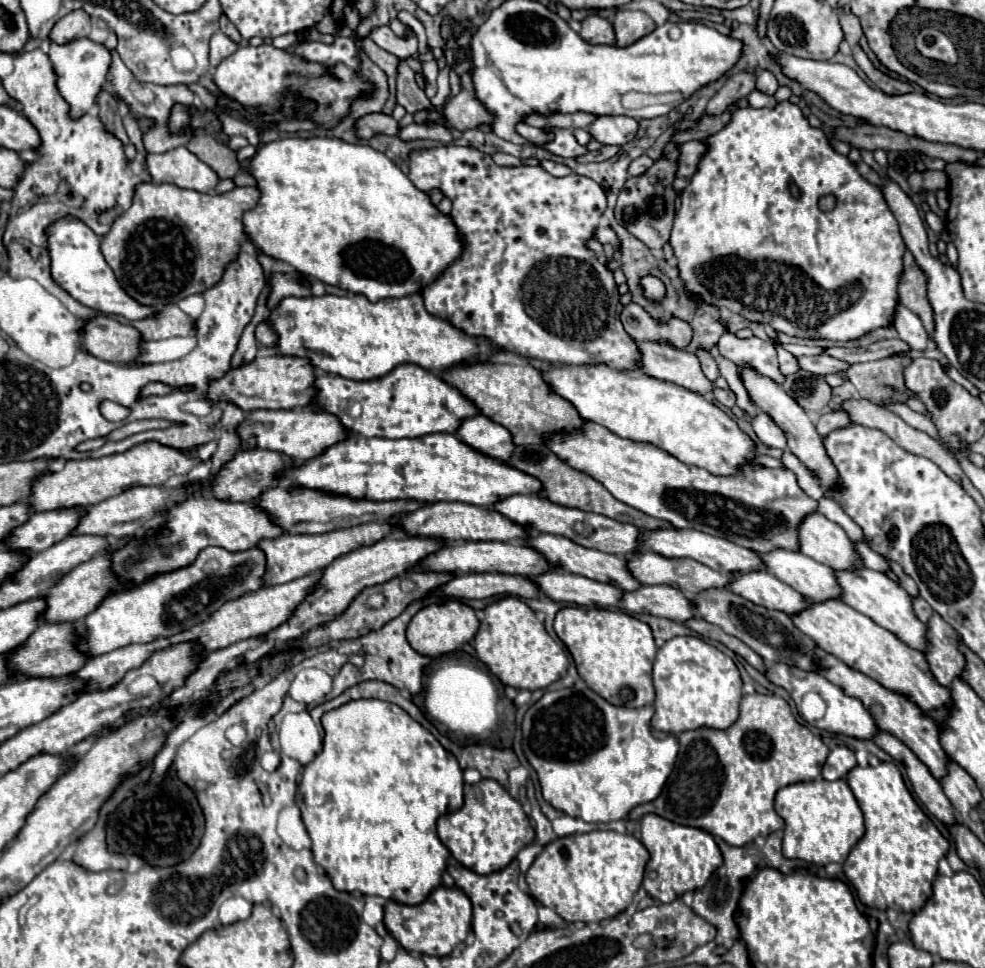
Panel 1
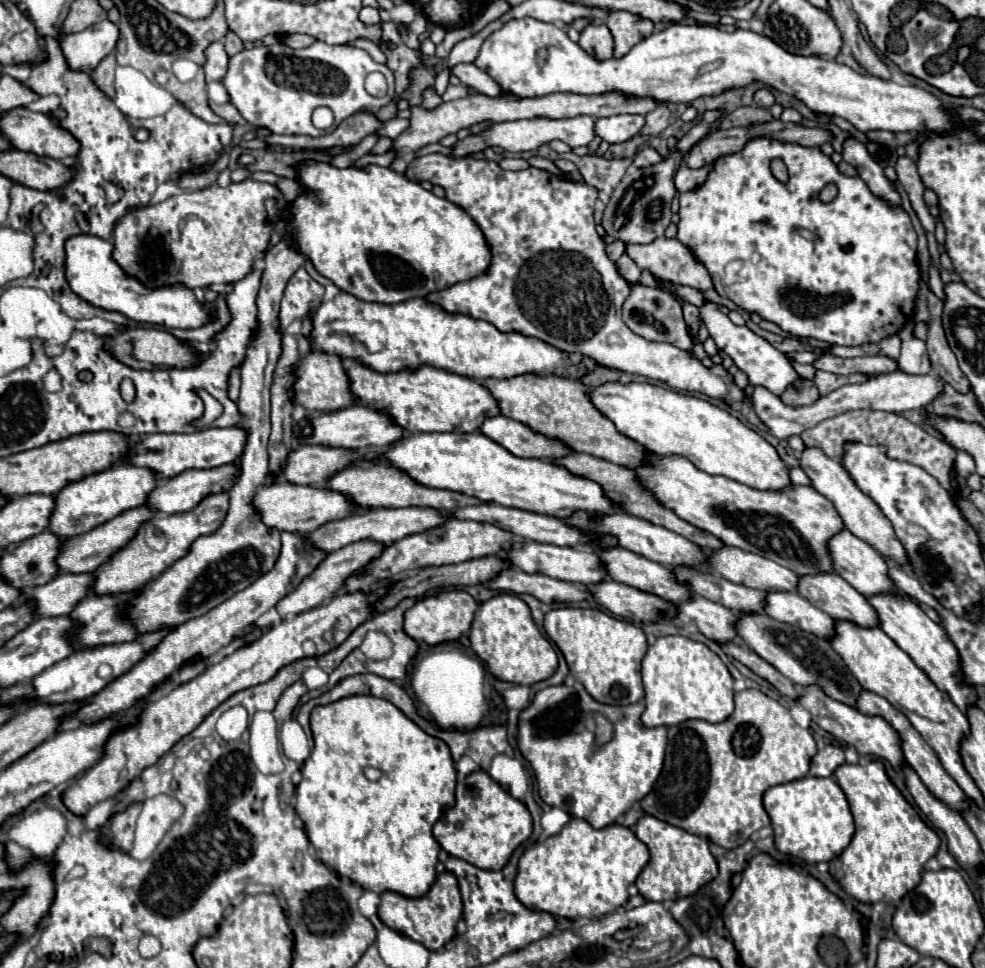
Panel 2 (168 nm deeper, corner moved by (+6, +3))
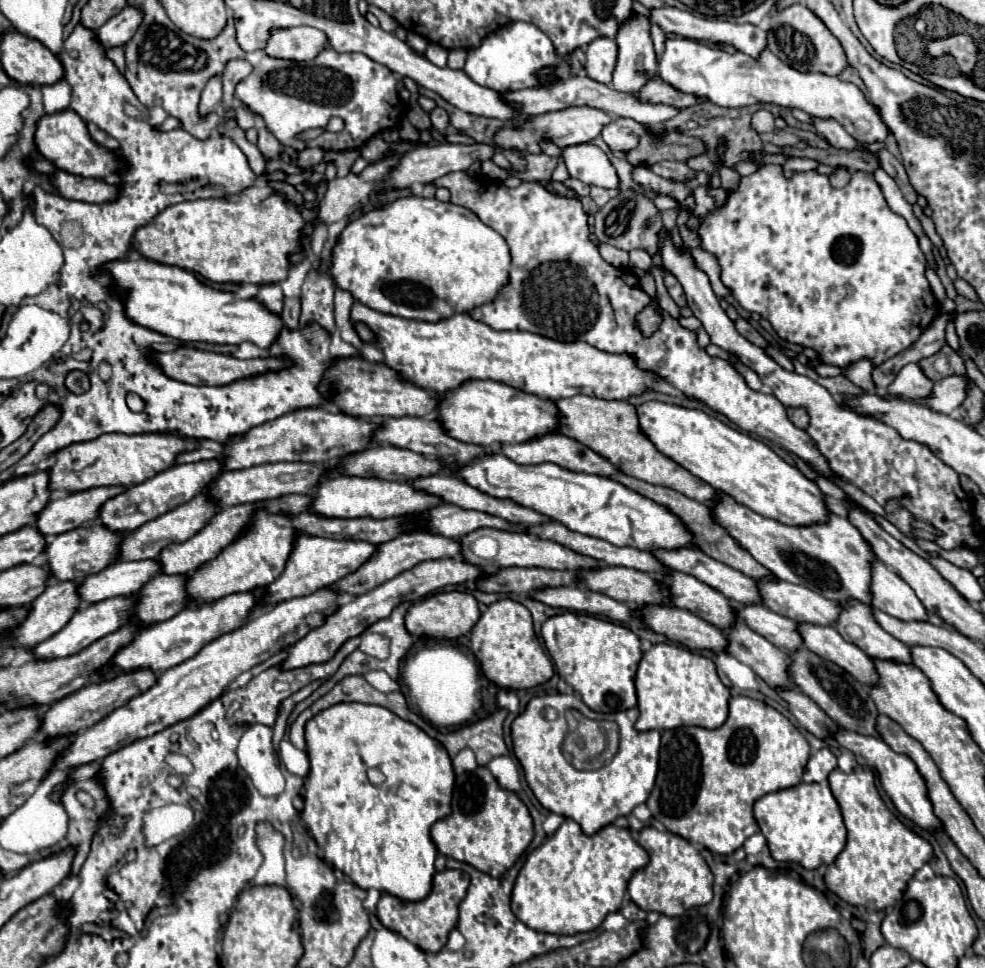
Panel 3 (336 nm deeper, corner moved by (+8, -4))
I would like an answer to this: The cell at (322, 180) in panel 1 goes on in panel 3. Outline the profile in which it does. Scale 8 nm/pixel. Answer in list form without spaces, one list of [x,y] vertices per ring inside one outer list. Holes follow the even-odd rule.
[[[405,196],[405,198],[397,198],[389,204],[385,204],[381,208],[373,208],[369,212],[363,212],[359,218],[355,218],[347,224],[347,228],[341,232],[337,244],[333,246],[329,276],[333,278],[337,288],[347,290],[357,302],[361,302],[361,304],[365,304],[377,312],[385,312],[385,314],[393,314],[393,316],[401,316],[401,318],[437,322],[437,320],[443,320],[447,316],[457,314],[457,312],[469,312],[473,306],[481,306],[485,302],[491,302],[497,294],[497,288],[507,284],[507,280],[509,280],[509,264],[511,264],[511,256],[509,256],[509,248],[507,248],[505,238],[499,236],[487,224],[483,224],[477,218],[477,214],[473,214],[471,210],[467,210],[463,206],[455,206],[451,202],[439,202],[435,198],[429,200],[429,198],[419,198],[419,196]]]

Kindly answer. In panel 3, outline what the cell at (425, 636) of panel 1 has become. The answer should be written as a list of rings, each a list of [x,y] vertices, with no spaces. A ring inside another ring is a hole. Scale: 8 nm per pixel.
[[[441,592],[441,594],[431,594],[419,602],[415,602],[407,616],[405,616],[405,628],[413,636],[425,636],[425,638],[447,638],[455,640],[459,636],[465,636],[471,632],[475,622],[479,620],[479,604],[469,592]]]

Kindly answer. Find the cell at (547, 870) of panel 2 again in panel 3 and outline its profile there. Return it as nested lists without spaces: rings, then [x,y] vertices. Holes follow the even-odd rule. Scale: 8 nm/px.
[[[567,818],[555,834],[551,834],[539,848],[535,848],[527,856],[515,880],[511,910],[523,924],[539,932],[577,934],[577,932],[595,930],[607,918],[607,914],[621,910],[621,900],[631,876],[647,862],[649,862],[649,854],[633,840],[627,828],[617,828],[609,824],[597,834],[587,836],[583,834],[581,826],[575,820]]]

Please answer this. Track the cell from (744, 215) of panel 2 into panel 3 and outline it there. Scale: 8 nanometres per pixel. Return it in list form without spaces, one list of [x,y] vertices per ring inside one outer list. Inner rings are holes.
[[[765,164],[765,166],[757,168],[753,174],[743,176],[739,186],[729,192],[725,204],[721,208],[713,208],[701,220],[697,236],[699,236],[701,248],[717,258],[717,262],[721,266],[721,282],[731,290],[733,298],[747,312],[757,312],[759,316],[769,320],[771,326],[775,328],[775,332],[779,334],[779,338],[817,350],[821,356],[821,362],[825,362],[825,364],[847,366],[861,358],[871,358],[875,364],[881,364],[887,358],[891,358],[891,356],[899,354],[901,350],[905,350],[907,346],[911,346],[923,334],[923,330],[933,322],[933,318],[937,316],[937,310],[939,310],[935,296],[931,292],[931,286],[925,278],[925,254],[921,252],[921,248],[917,244],[917,236],[907,226],[905,218],[895,214],[889,208],[879,184],[867,172],[853,172],[849,184],[845,188],[837,190],[829,184],[829,178],[825,174],[819,174],[817,170],[795,172],[791,178],[787,178],[779,164]]]

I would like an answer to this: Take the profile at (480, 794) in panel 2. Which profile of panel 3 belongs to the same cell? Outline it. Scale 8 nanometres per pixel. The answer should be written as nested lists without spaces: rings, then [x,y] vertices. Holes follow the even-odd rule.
[[[479,766],[473,772],[457,776],[453,812],[431,826],[431,840],[443,856],[465,862],[489,876],[501,876],[533,840],[533,822],[517,794],[501,790],[493,774],[485,766]]]

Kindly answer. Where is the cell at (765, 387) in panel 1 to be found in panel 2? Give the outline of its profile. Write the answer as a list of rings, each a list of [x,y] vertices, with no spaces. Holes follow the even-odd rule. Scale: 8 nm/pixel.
[[[807,447],[801,455],[799,455],[799,461],[801,461],[801,469],[811,477],[813,481],[813,489],[817,489],[821,495],[825,495],[833,505],[835,509],[839,511],[845,527],[859,539],[863,539],[865,543],[869,543],[873,549],[877,549],[883,557],[895,561],[897,565],[907,565],[909,559],[907,559],[907,553],[905,553],[905,547],[901,545],[901,541],[895,537],[895,531],[893,531],[893,525],[891,521],[883,515],[883,511],[877,507],[877,503],[867,497],[857,485],[855,481],[851,479],[851,475],[845,471],[845,467],[837,461],[837,459],[829,459],[825,457],[825,453],[821,453],[821,449],[811,449]]]

